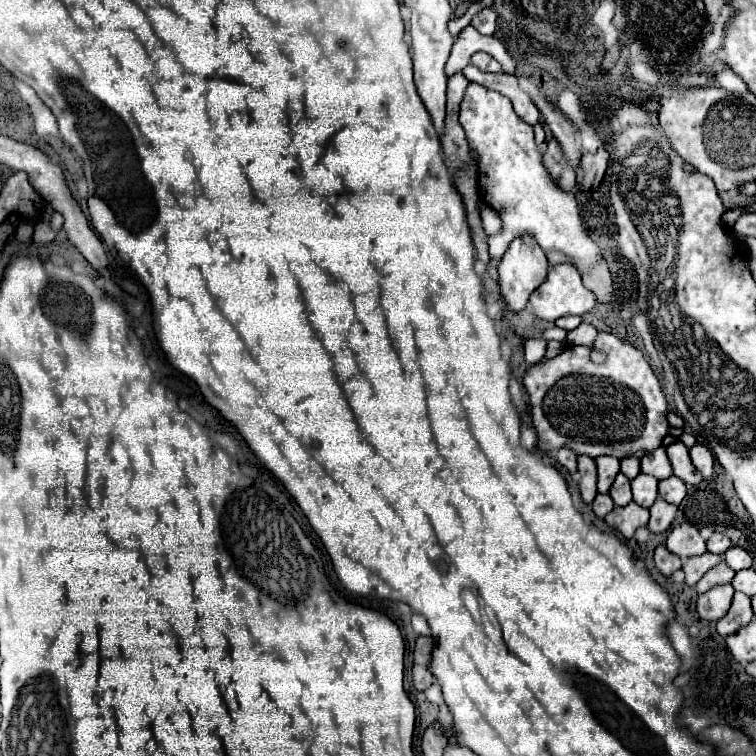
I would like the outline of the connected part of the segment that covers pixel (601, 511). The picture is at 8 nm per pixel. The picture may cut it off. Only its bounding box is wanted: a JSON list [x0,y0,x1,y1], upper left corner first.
[591,494,615,518]

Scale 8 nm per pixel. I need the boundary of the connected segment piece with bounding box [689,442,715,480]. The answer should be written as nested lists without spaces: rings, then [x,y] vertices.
[[[697,442],[689,452],[691,452],[691,460],[693,460],[695,468],[703,474],[703,478],[709,480],[711,474],[713,474],[713,464],[715,464],[715,458],[713,458],[711,450],[705,444]]]

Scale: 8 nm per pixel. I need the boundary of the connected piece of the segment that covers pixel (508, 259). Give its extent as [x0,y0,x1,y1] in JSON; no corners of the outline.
[499,236,547,312]

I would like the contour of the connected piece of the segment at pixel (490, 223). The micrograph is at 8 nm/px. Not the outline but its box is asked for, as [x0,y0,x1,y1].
[480,206,501,236]

